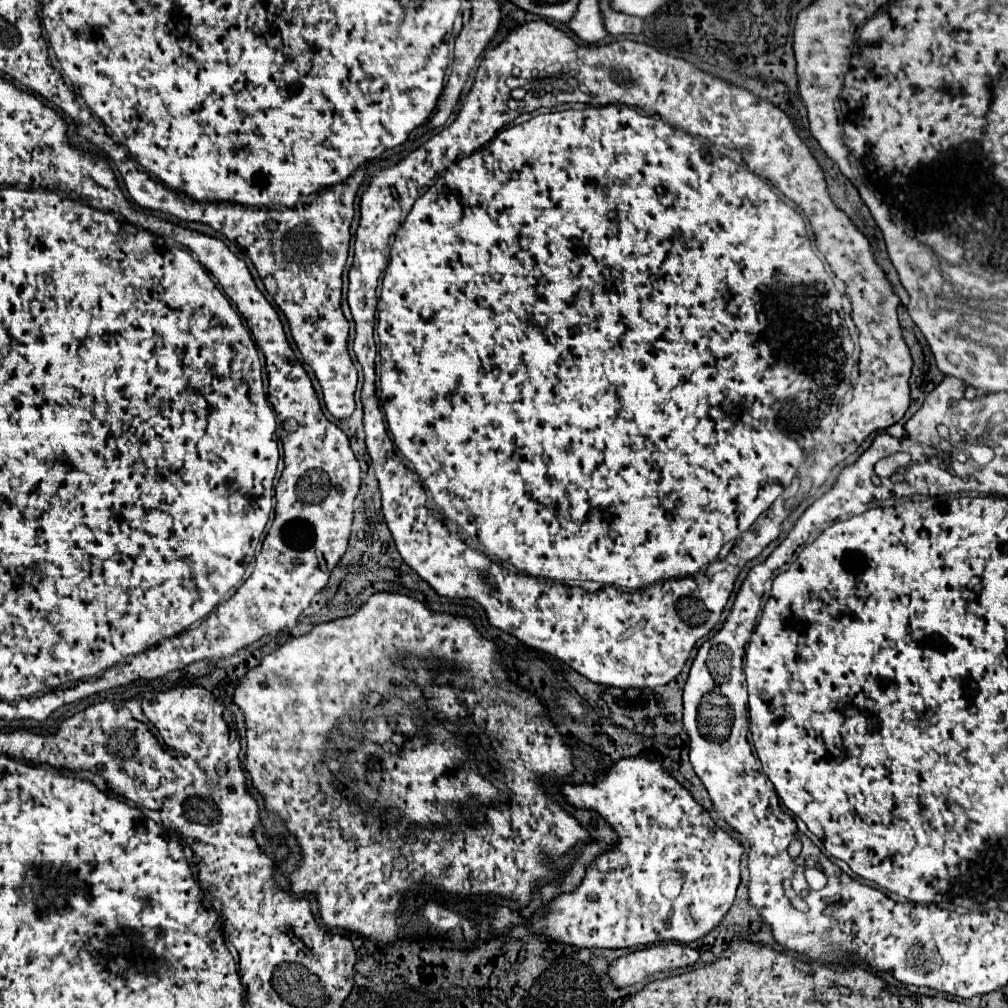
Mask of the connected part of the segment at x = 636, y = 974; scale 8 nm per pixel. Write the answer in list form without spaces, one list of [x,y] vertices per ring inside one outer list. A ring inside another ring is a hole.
[[[665,943],[621,955],[611,965],[611,979],[615,985],[627,987],[641,983],[651,975],[669,973],[671,969],[683,969],[697,961],[699,961],[699,951],[691,949],[689,945]]]

